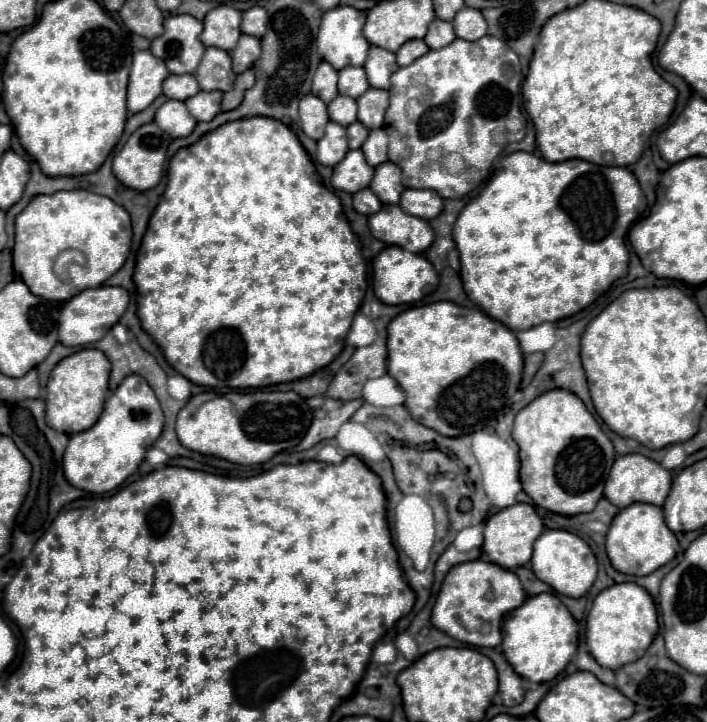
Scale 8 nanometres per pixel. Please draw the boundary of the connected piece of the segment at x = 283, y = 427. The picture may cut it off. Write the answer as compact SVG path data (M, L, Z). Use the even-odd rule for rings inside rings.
M254 390L228 394L202 392L192 396L178 412L176 434L180 444L190 450L218 456L234 464L262 464L274 454L298 446L310 422L310 408L306 406L304 398L292 390Z

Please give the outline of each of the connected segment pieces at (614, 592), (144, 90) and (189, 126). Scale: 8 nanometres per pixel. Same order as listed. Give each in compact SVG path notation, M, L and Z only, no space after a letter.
M634 582L604 588L592 602L586 618L586 644L594 660L604 668L620 668L638 660L658 632L658 614L652 596Z
M150 50L136 52L128 78L128 112L136 114L148 108L162 94L166 76L168 68L164 68L164 60L156 60Z
M166 100L156 110L154 122L162 132L166 132L172 138L188 136L196 126L196 118L188 112L186 104L180 100Z

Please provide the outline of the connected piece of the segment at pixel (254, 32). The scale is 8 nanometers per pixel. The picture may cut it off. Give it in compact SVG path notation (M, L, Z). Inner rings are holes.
M252 6L250 10L246 10L242 14L242 24L240 24L240 30L244 34L250 34L250 36L256 36L256 38L262 38L266 34L266 22L268 22L268 14L262 6Z

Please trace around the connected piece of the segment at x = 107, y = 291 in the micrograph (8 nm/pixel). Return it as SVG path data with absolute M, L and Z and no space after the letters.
M98 286L82 290L80 294L76 294L62 305L58 340L64 346L84 346L100 340L120 320L128 306L128 300L130 300L128 290L120 286Z

